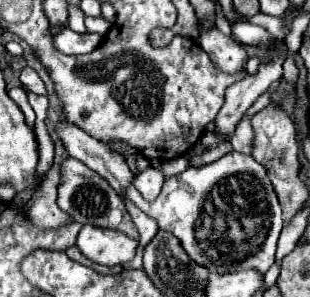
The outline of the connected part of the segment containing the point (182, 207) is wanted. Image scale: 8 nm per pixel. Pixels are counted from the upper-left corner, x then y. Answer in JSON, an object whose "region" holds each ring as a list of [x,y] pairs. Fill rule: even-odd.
{"region":[[[230,151],[228,155],[224,155],[222,159],[210,165],[204,165],[198,169],[188,167],[184,173],[164,181],[160,195],[152,203],[144,201],[133,184],[128,187],[126,196],[144,213],[154,217],[160,229],[174,233],[180,239],[186,253],[190,255],[190,259],[196,261],[198,265],[206,265],[212,273],[216,271],[224,273],[224,271],[236,271],[236,269],[258,269],[260,273],[266,273],[268,267],[274,263],[276,243],[284,227],[282,209],[274,193],[274,187],[266,175],[266,169],[252,155]]]}

